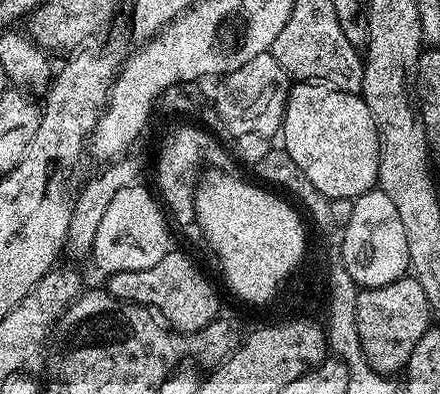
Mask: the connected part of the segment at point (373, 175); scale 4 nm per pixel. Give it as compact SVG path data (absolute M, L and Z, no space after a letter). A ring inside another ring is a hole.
M295 83L286 99L280 144L308 176L308 182L312 182L316 190L320 190L330 201L336 198L348 198L353 201L365 192L375 191L380 170L380 142L372 110L368 110L361 95L342 92L338 88L328 87L327 84Z

